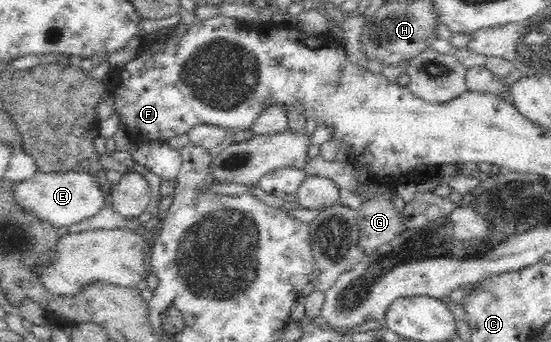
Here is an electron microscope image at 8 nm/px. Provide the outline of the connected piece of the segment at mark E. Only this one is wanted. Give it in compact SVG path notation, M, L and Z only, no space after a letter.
M79 171L39 172L36 177L24 182L16 182L17 201L33 215L50 221L55 227L76 225L94 215L98 215L106 206L109 188L102 189L96 174Z

